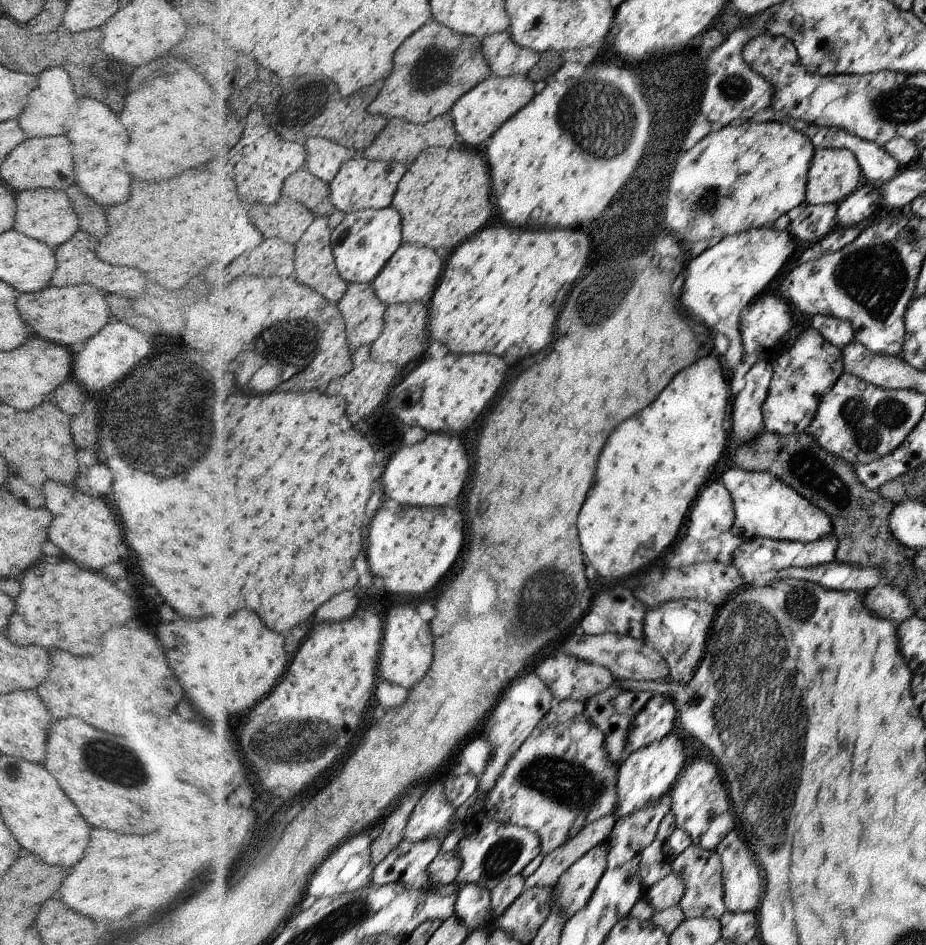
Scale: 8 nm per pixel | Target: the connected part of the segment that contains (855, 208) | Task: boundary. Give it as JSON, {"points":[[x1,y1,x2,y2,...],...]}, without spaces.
{"points":[[861,185,842,202,838,202,836,213,838,226,857,226,878,208,880,194,872,186]]}

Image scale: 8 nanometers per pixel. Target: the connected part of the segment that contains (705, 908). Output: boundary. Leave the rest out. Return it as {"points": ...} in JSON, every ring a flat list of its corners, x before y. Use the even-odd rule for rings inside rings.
{"points":[[692,843,682,855,675,857,671,870,682,879,685,886,679,904,686,918,714,917,719,919,727,911,721,879,722,863,720,855,716,851,709,851]]}

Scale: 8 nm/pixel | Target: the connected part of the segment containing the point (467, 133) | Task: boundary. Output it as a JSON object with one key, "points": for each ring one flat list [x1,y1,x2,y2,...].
{"points":[[491,74,486,80,471,88,452,110,461,145,480,146,534,98,534,86,524,80,524,75,499,77]]}

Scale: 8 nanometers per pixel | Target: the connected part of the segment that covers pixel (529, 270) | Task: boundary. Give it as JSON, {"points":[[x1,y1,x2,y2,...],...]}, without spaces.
{"points":[[488,226,488,228,482,230,484,232,477,232,476,236,472,236,472,240,466,240,453,252,447,253,448,268,445,268,444,280,441,280,431,302,432,336,434,340,446,344,452,353,486,352,498,356,516,356,516,358,532,356,552,342,556,316,562,310,564,300,566,300,568,292,572,290,574,282,578,280,578,276,584,270,584,264,586,264,586,258,588,258,588,236,584,232,578,232,578,230,538,230,538,232,532,232,532,230,512,228,512,226]]}

